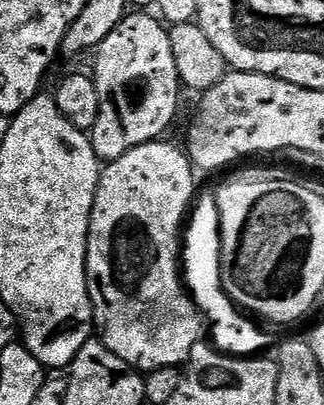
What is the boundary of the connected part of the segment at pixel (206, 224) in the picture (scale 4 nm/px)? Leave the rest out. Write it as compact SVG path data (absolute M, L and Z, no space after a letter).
M212 195L196 201L187 220L187 231L183 236L183 280L191 293L191 299L206 321L213 323L213 332L219 339L234 340L241 348L250 348L257 354L269 340L252 324L248 315L239 311L221 286L221 219L216 199Z

